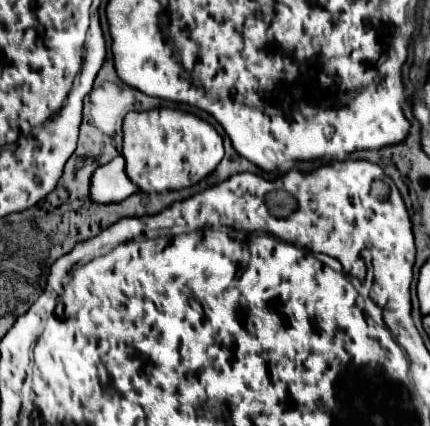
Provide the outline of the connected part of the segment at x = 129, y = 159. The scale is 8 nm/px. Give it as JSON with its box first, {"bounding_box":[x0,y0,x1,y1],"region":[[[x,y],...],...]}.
{"bounding_box":[124,108,224,192],"region":[[[154,108],[148,112],[130,112],[124,118],[126,174],[144,192],[162,192],[188,188],[208,176],[224,158],[220,134],[192,112],[180,108]]]}

